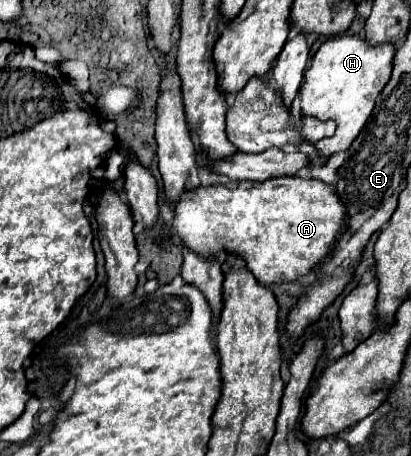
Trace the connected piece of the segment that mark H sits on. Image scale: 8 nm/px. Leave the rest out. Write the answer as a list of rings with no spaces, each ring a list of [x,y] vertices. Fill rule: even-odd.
[[[339,34],[335,38],[329,38],[315,52],[301,86],[301,96],[303,96],[301,112],[311,114],[319,120],[333,118],[337,122],[335,136],[315,144],[319,156],[337,154],[353,144],[361,128],[367,124],[375,108],[377,96],[391,78],[393,56],[395,56],[395,46],[391,42],[373,46],[361,36],[349,36],[349,34]]]

